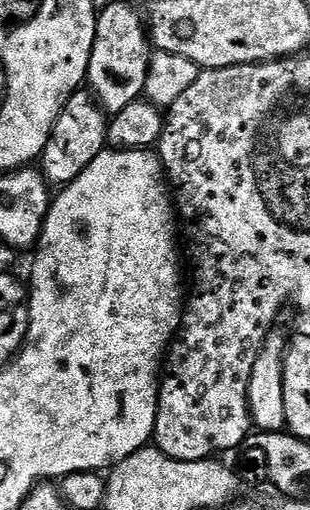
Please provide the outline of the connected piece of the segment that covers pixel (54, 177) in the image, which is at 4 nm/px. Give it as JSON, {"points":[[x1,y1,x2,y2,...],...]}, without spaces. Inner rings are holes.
{"points":[[79,92,73,94,64,104,60,116,50,133,46,149,42,151,40,159,40,173,51,187,61,188,69,186,100,151,107,149,106,132,108,129,108,115,98,105,93,93],[86,93,86,94,85,94],[42,165,42,166,41,166]]}

